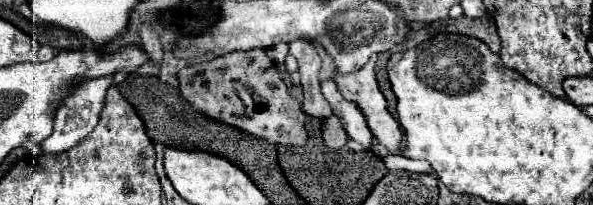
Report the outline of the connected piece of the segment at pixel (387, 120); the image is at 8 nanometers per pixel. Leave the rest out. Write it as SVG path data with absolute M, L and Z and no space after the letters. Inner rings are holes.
M372 55L370 61L364 65L364 69L356 73L350 75L336 73L334 81L346 99L356 101L360 105L360 109L366 115L368 127L378 139L378 143L386 145L392 153L398 153L404 135L398 121L386 109L386 99L380 93L374 75L374 63L376 63L376 55Z

